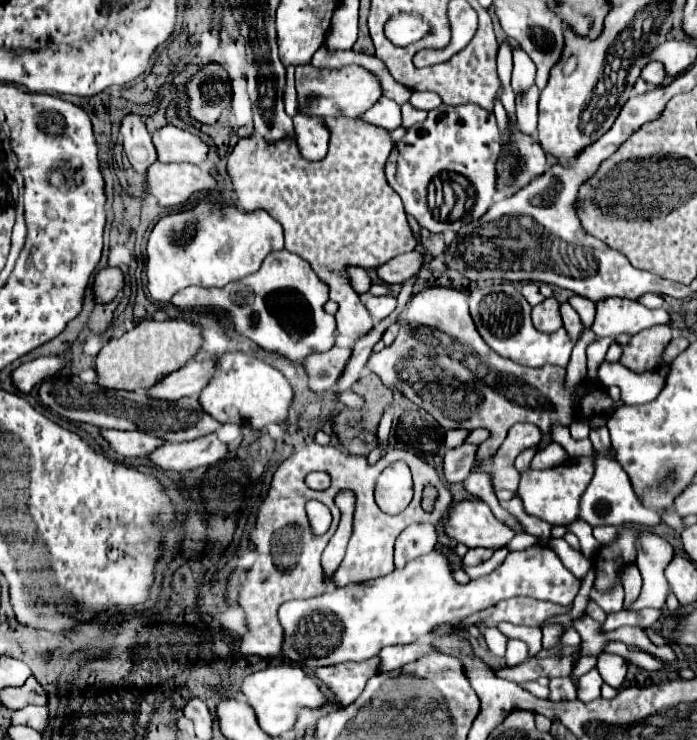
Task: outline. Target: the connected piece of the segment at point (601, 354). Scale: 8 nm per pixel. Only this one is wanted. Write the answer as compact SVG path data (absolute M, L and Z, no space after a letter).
M602 337L593 342L591 346L587 347L587 376L588 381L595 381L597 379L597 368L599 367L599 362L605 360L605 355L607 353L607 348L611 344L611 338Z

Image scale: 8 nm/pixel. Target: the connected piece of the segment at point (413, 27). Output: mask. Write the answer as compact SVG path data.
M401 12L399 16L387 22L387 38L399 46L407 46L423 38L425 32L427 32L427 24L423 24L417 16L407 12Z

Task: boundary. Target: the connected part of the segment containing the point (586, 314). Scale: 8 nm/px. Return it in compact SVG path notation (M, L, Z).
M573 294L569 298L569 304L575 308L575 312L579 314L581 322L585 328L591 328L593 324L593 318L595 318L595 302L587 300L585 296L579 296L579 294Z

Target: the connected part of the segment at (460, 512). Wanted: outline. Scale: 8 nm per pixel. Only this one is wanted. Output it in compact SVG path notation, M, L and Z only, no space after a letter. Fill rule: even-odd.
M481 500L453 502L443 518L445 534L465 546L503 548L513 538L513 530L499 522Z

